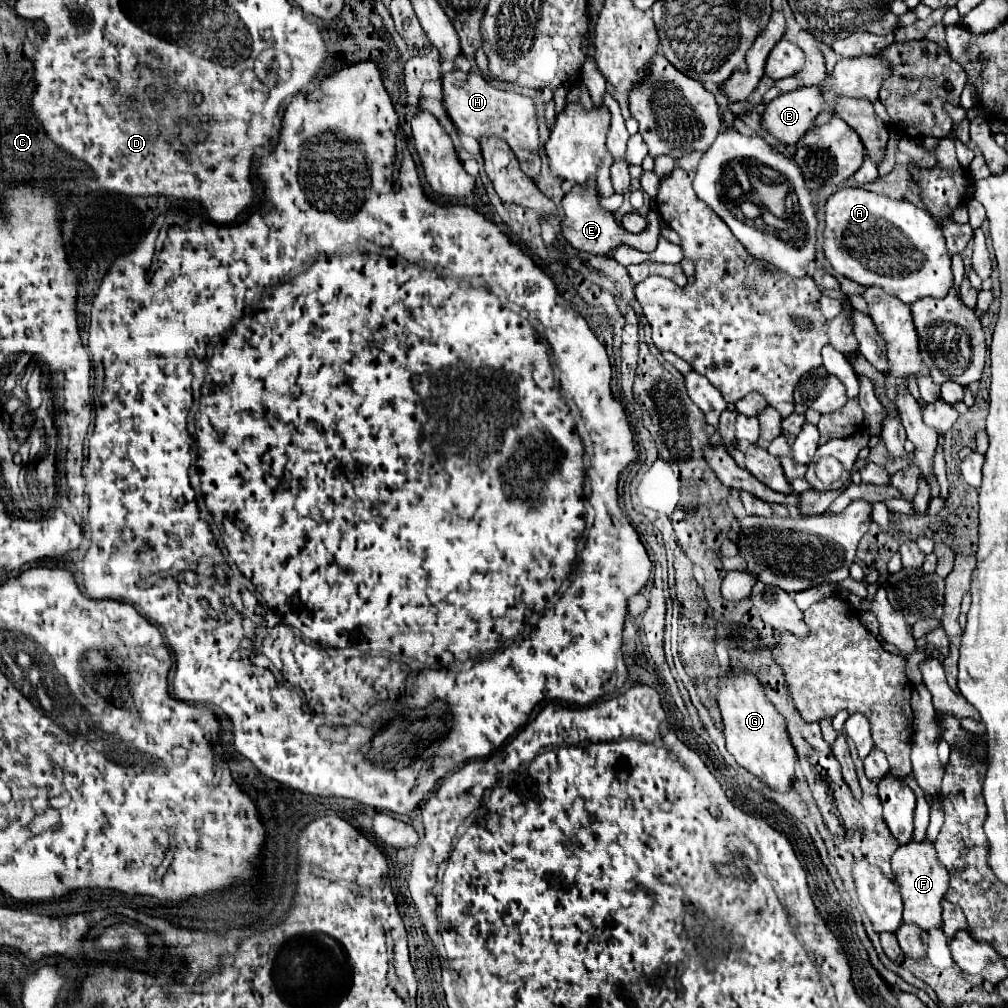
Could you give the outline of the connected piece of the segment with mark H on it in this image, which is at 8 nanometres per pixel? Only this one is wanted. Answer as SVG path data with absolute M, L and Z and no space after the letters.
M460 70L449 71L442 75L442 85L443 103L455 127L477 141L481 137L493 137L493 135L503 139L519 159L521 171L529 179L537 181L541 171L541 159L539 159L539 131L537 131L535 101L519 91L495 89L489 81L483 79L481 73L471 73L471 71L469 73Z

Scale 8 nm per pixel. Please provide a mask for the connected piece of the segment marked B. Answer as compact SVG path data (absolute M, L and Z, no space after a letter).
M819 85L801 87L773 99L763 113L761 125L785 145L797 143L803 133L813 129L815 117L823 109L823 93Z

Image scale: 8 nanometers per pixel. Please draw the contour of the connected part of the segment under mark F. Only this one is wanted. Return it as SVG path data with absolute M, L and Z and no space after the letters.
M925 839L921 843L909 841L909 843L901 845L895 851L891 865L893 865L893 871L897 873L897 883L901 887L901 895L903 895L903 903L905 903L903 919L907 923L919 925L925 931L939 927L941 925L941 901L943 901L945 889L949 885L949 873L937 861L937 851L935 851L933 843L929 839Z

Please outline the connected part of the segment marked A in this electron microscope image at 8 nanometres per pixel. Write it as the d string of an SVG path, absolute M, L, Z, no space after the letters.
M841 189L833 193L825 205L823 249L835 273L849 277L863 287L881 287L907 305L923 297L943 299L953 287L951 255L945 247L941 225L929 215L929 211L919 209L909 201L893 201L885 195L865 189Z

